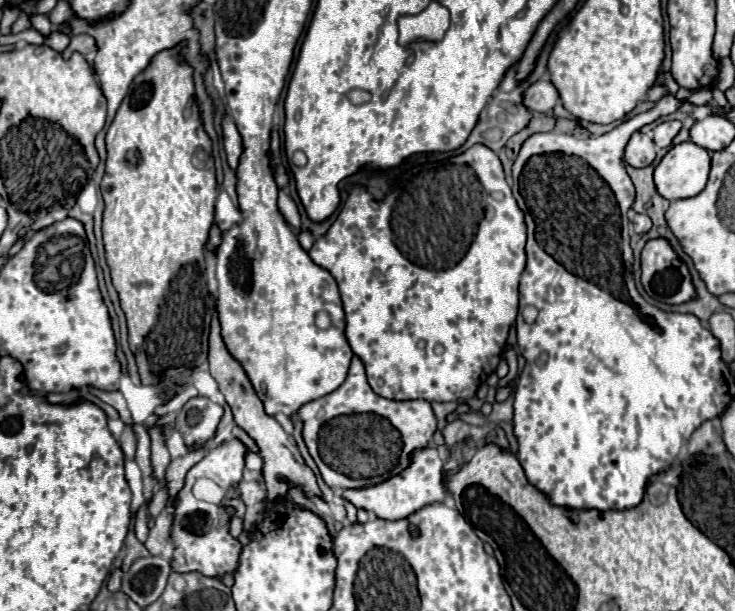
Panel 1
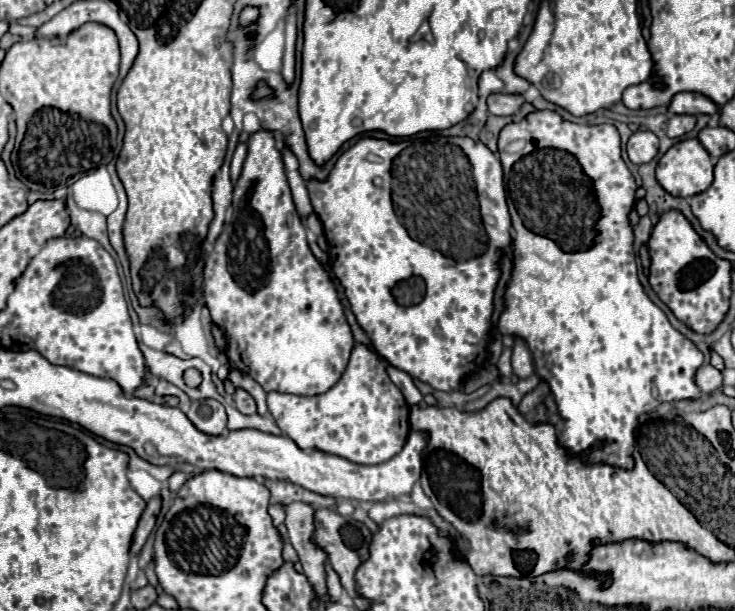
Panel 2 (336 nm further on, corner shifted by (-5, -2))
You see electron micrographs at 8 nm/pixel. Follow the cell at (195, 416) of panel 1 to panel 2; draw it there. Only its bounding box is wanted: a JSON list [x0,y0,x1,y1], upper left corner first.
[187,400,227,434]

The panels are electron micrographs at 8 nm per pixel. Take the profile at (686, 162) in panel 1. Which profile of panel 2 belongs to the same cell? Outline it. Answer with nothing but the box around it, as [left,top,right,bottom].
[657,138,713,196]

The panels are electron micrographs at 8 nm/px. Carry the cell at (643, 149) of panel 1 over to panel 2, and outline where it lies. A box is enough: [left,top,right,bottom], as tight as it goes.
[627,130,659,164]

